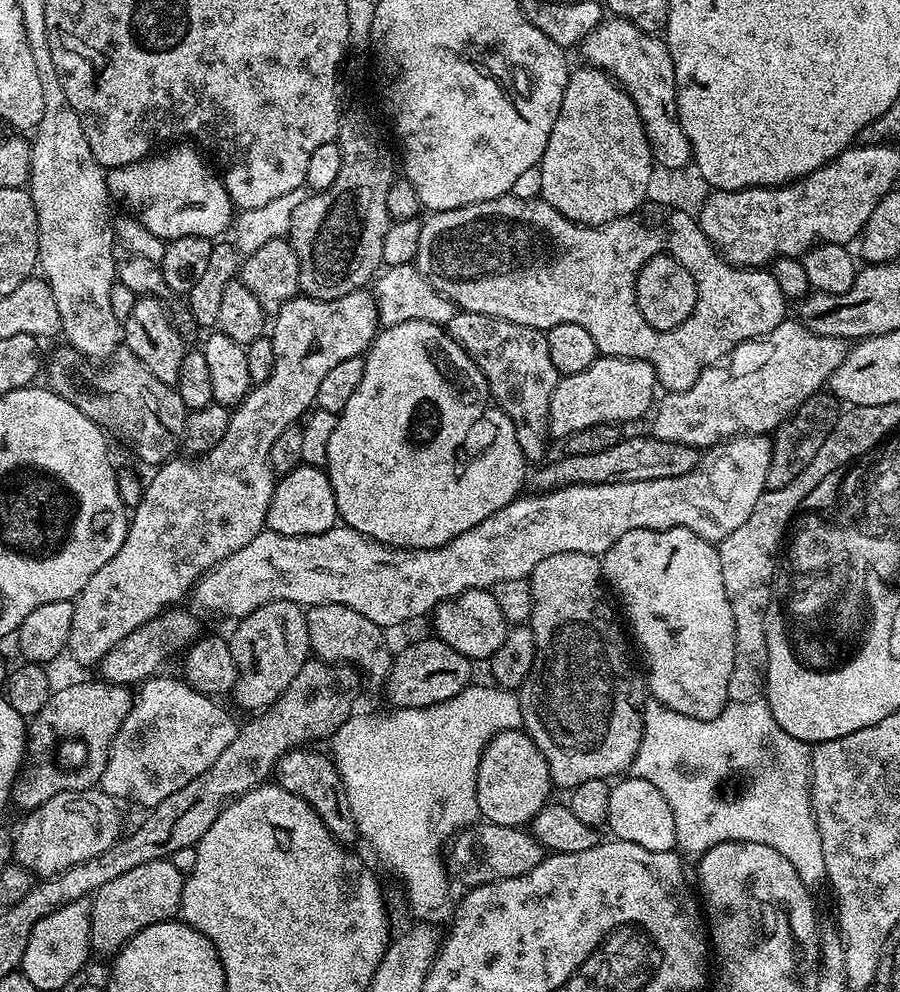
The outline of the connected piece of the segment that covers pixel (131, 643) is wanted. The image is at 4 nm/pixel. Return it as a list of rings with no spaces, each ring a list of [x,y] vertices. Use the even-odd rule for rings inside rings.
[[[180,610],[165,611],[145,627],[134,630],[134,634],[126,634],[126,638],[122,638],[122,642],[118,642],[114,650],[110,650],[101,658],[98,665],[99,679],[109,684],[136,686],[155,677],[152,675],[159,670],[160,663],[171,653],[171,643],[184,640],[191,645],[201,635],[200,624],[190,613],[176,611]]]

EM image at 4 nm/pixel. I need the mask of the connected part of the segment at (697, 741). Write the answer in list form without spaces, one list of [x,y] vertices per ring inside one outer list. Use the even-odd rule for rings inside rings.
[[[763,699],[737,704],[729,702],[722,714],[713,720],[690,718],[661,704],[645,703],[644,733],[630,772],[650,782],[650,786],[658,786],[662,798],[666,798],[674,814],[676,848],[685,857],[699,858],[714,846],[731,840],[754,842],[778,850],[778,854],[794,866],[804,884],[815,886],[825,879],[822,840],[812,813],[812,748],[798,738],[790,738],[790,734],[778,726],[770,706]],[[735,772],[744,776],[745,792],[738,793],[733,800],[716,796],[720,783],[730,779]]]

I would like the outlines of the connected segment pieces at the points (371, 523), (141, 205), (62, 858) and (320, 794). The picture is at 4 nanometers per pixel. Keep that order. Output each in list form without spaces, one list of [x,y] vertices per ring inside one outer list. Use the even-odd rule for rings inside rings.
[[[411,320],[410,322],[402,322],[401,324],[389,324],[377,335],[373,340],[371,348],[368,349],[364,356],[364,373],[362,374],[362,382],[358,382],[358,390],[354,390],[354,394],[350,394],[350,402],[346,402],[346,406],[335,417],[336,425],[332,428],[332,433],[328,436],[328,464],[326,463],[326,471],[330,478],[330,486],[334,490],[334,498],[336,499],[336,510],[339,519],[343,521],[347,527],[354,529],[355,532],[360,532],[367,536],[370,540],[376,540],[380,544],[386,544],[389,548],[441,548],[446,542],[450,542],[454,538],[458,538],[458,534],[462,534],[466,530],[470,530],[474,526],[478,526],[478,522],[482,522],[486,518],[490,518],[490,514],[494,514],[498,510],[502,510],[509,504],[511,500],[517,499],[521,495],[520,487],[526,484],[526,476],[524,480],[524,463],[526,457],[522,446],[516,437],[514,430],[514,422],[510,422],[510,418],[501,408],[494,403],[489,391],[486,378],[482,374],[482,370],[468,357],[468,352],[458,341],[452,339],[447,331],[441,325],[431,324],[426,320]]]
[[[172,146],[167,150],[157,151],[155,154],[148,157],[147,160],[139,160],[138,162],[134,162],[130,166],[122,166],[121,168],[113,168],[111,171],[107,173],[107,182],[108,182],[108,193],[111,196],[111,199],[115,201],[118,205],[125,204],[127,211],[132,214],[138,214],[138,219],[141,224],[146,226],[146,230],[150,230],[150,234],[154,234],[159,240],[163,240],[165,242],[170,240],[177,240],[178,238],[182,238],[183,236],[207,236],[209,238],[220,238],[224,231],[229,231],[230,225],[234,220],[234,205],[232,200],[228,197],[228,192],[224,188],[224,181],[221,179],[219,175],[215,171],[211,172],[210,169],[204,165],[204,160],[199,156],[201,153],[197,151],[195,147],[192,148],[176,148],[180,146]]]
[[[99,787],[84,788],[81,792],[63,792],[54,794],[46,803],[33,808],[14,832],[14,860],[36,878],[57,876],[70,866],[78,866],[78,862],[86,862],[90,858],[98,858],[110,846],[114,846],[122,835],[120,829],[120,808],[117,797],[106,794]]]
[[[304,746],[293,747],[291,752],[285,752],[274,769],[275,783],[281,788],[290,790],[298,798],[305,800],[312,807],[314,814],[326,826],[332,837],[345,846],[352,846],[358,840],[354,814],[350,810],[350,802],[346,798],[344,783],[340,781],[340,773],[336,765],[327,755],[320,752],[307,752]]]

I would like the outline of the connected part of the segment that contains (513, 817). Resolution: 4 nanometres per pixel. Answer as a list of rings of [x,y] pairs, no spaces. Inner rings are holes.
[[[511,728],[505,732],[497,732],[495,738],[484,748],[482,758],[478,762],[476,775],[476,801],[481,817],[489,824],[518,828],[527,825],[549,803],[548,796],[554,792],[554,785],[550,778],[550,770],[546,758],[538,750],[538,746],[529,738],[527,732]]]

